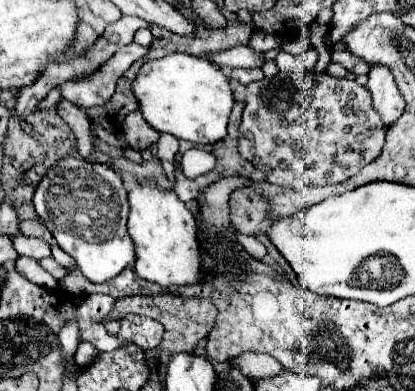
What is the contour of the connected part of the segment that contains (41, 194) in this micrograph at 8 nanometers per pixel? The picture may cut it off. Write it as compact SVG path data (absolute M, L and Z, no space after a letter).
M82 157L62 159L56 165L56 169L48 171L48 175L40 181L32 201L40 221L46 225L46 229L50 229L58 245L76 259L84 277L88 277L92 283L104 283L106 279L116 277L124 267L136 261L132 239L126 235L128 233L126 231L126 217L128 217L126 189L122 187L122 179L106 165L98 165L98 163L90 165Z

